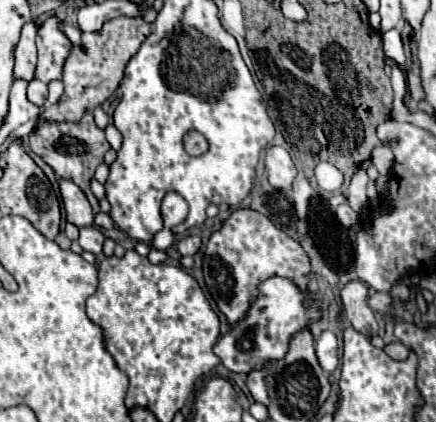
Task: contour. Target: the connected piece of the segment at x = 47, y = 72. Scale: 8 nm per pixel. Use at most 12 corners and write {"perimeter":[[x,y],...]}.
{"perimeter":[[50,17],[38,29],[34,77],[44,83],[62,79],[72,43]]}

